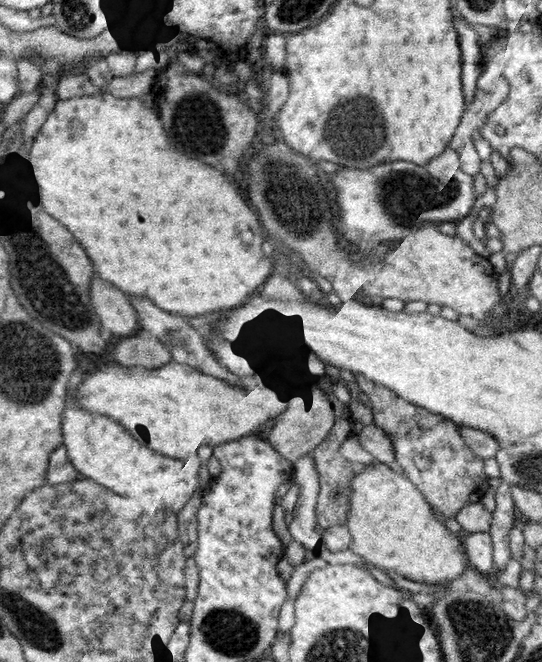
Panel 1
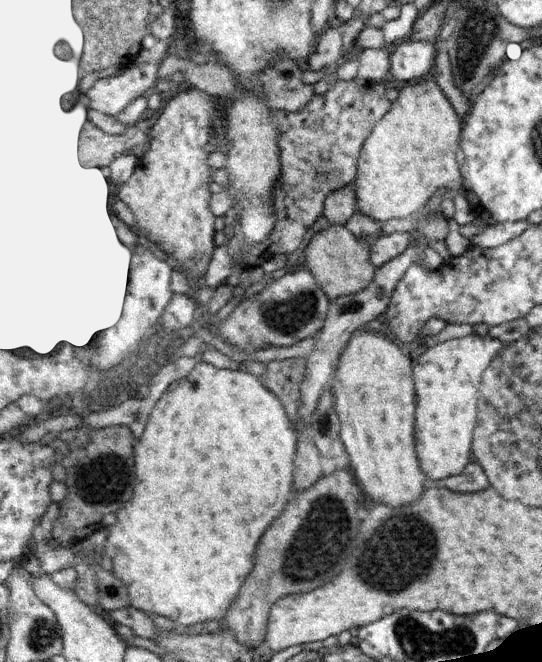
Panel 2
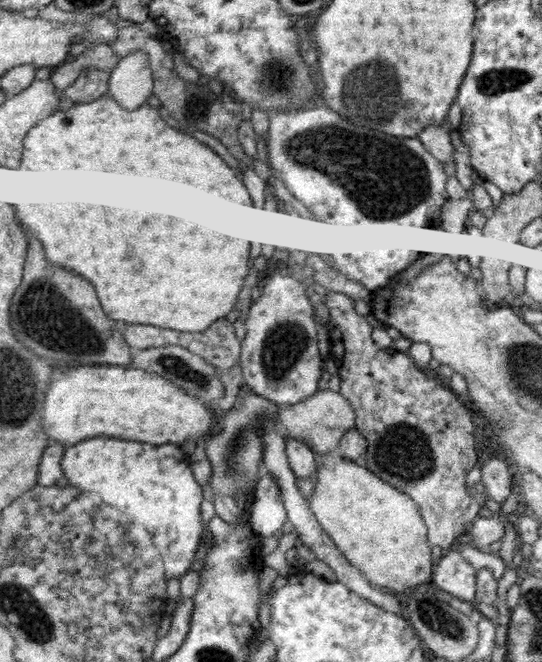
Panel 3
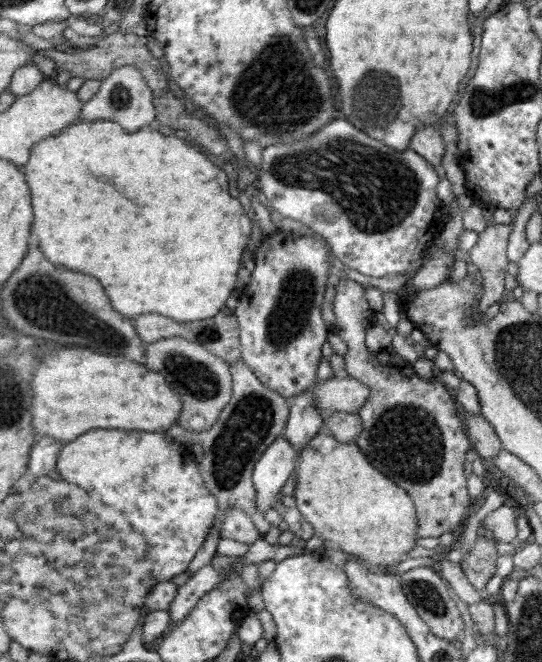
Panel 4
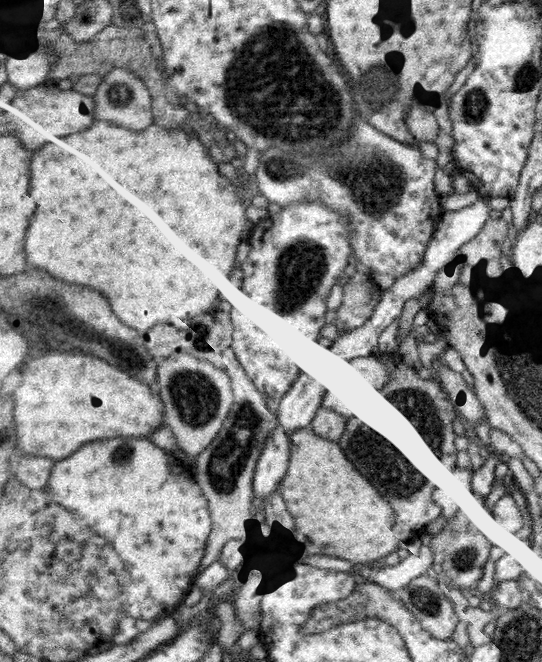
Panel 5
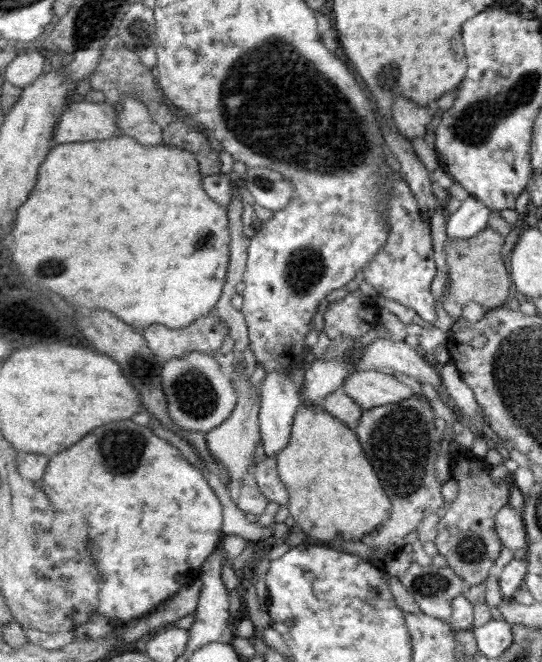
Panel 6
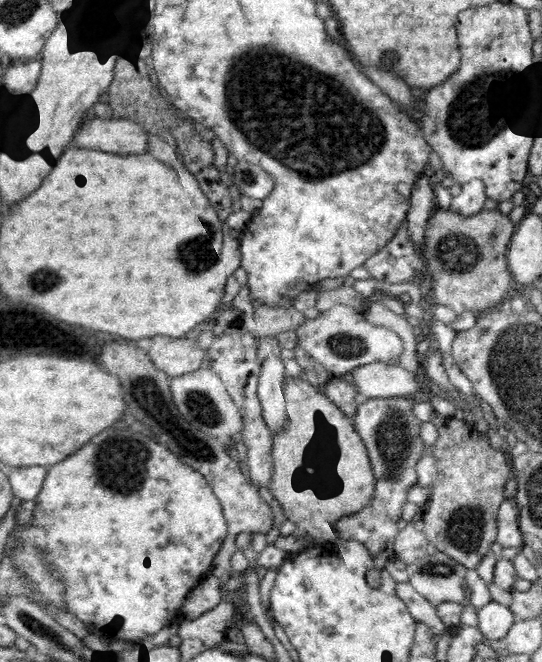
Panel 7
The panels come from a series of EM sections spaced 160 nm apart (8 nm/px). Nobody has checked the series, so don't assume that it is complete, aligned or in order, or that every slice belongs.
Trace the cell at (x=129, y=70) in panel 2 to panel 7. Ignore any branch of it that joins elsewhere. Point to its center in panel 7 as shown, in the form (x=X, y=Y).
(x=527, y=254)

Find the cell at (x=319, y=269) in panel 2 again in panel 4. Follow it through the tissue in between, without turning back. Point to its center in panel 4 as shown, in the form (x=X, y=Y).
(x=340, y=394)

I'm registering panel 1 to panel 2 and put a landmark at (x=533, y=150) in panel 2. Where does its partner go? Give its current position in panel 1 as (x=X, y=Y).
(x=344, y=633)

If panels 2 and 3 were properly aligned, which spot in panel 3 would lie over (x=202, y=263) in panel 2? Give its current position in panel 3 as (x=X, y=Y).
(x=359, y=304)

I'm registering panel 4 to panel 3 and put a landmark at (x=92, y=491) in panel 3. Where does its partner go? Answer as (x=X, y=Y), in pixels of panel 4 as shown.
(x=93, y=480)

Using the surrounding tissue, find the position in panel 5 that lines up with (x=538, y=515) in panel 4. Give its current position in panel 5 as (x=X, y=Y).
(x=538, y=505)

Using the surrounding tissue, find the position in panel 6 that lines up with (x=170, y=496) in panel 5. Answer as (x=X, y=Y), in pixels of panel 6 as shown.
(x=173, y=482)

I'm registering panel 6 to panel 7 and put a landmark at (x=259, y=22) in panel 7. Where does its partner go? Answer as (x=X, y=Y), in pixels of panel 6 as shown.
(x=263, y=31)

